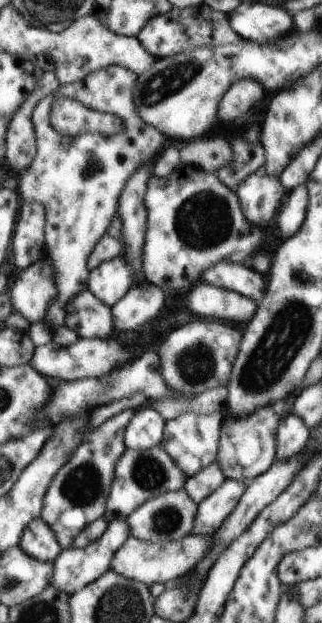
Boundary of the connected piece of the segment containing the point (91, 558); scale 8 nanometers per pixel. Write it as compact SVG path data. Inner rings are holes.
M126 519L109 520L109 526L105 530L105 534L90 542L85 548L74 546L62 550L54 562L54 578L50 582L51 586L58 587L59 590L65 594L75 594L79 590L86 588L90 582L97 581L102 574L105 574L110 566L113 564L114 554L122 548L127 540L130 538L130 525Z

